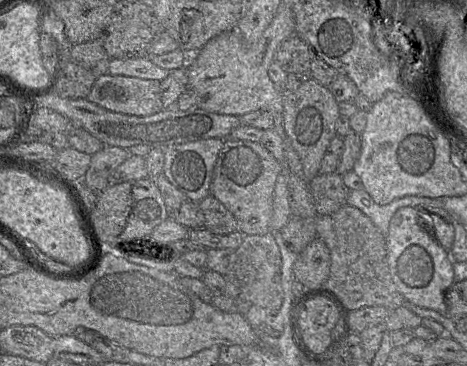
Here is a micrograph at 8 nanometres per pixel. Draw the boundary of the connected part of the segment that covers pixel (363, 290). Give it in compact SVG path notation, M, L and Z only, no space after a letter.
M346 204L333 214L317 215L315 226L317 237L324 241L330 252L330 274L326 286L348 310L368 306L395 310L404 304L404 298L398 292L387 265L386 236L368 216Z

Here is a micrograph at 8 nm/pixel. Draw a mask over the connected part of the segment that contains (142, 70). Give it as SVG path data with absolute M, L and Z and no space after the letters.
M150 57L130 59L110 59L108 73L124 75L148 80L164 80L170 73L169 70L155 65Z

